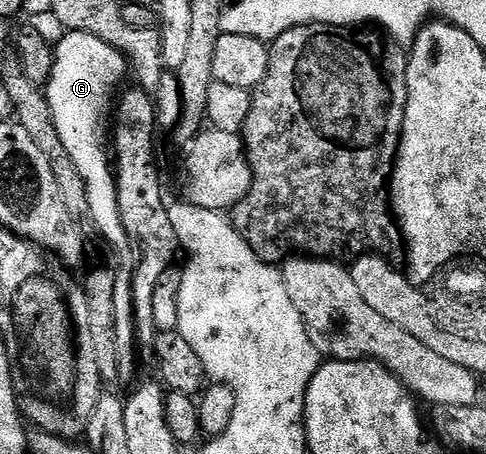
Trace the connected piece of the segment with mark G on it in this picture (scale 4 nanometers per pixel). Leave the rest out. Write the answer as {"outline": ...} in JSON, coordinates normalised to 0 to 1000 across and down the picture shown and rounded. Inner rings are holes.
{"outline":[[[154,66],[134,70],[115,97],[103,172],[88,198],[101,222],[113,291],[121,295],[138,344],[146,344],[146,361],[154,361],[154,379],[163,379],[175,401],[179,458],[187,458],[187,476],[206,491],[206,509],[226,531],[233,564],[253,559],[270,546],[265,522],[253,502],[253,476],[245,467],[241,396],[228,363],[228,339],[220,328],[220,262],[237,225],[233,189],[245,187],[257,163],[261,172],[261,130],[255,119],[204,88],[204,79]]]}

